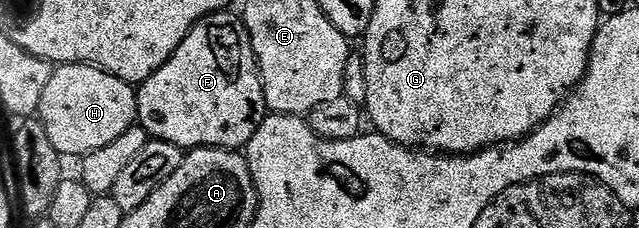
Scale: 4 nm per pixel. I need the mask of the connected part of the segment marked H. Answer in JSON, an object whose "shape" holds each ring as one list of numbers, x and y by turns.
{"shape":[[59,65,55,68,52,79,48,79,48,87,44,87,37,116,44,131,48,131,48,139,59,155,66,159,78,159,100,147,108,147,112,139,120,139,124,131,135,125,138,119,138,94,135,86,116,75,106,73,97,65]]}

